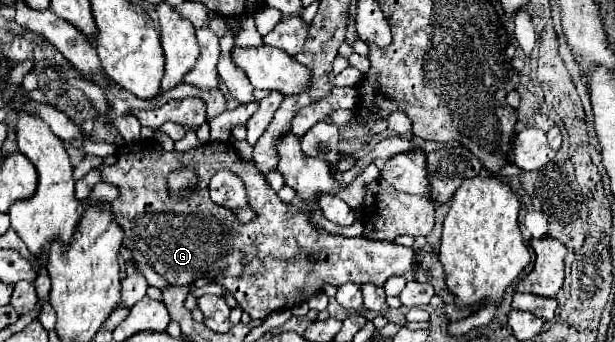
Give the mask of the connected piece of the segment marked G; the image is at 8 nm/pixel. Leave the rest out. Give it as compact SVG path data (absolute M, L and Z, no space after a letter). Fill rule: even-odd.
M144 139L118 149L118 161L114 165L100 165L102 181L114 183L120 189L120 197L110 203L116 221L124 229L124 247L134 255L134 261L150 265L158 275L162 275L170 285L192 285L194 279L210 279L224 287L252 319L266 319L270 313L294 307L306 301L312 293L320 291L322 285L344 285L344 283L372 283L382 287L390 277L412 275L414 273L414 249L404 247L392 241L370 241L364 237L342 237L330 235L320 227L312 225L310 215L298 211L294 205L284 203L276 191L266 183L266 177L244 159L238 159L238 153L228 143L200 145L186 153L164 151L156 139ZM190 167L200 175L198 191L186 193L182 197L170 197L166 187L166 175L174 169ZM220 169L236 173L248 193L248 203L254 207L256 217L250 223L238 223L234 213L226 207L214 203L208 195L208 183L214 173Z

